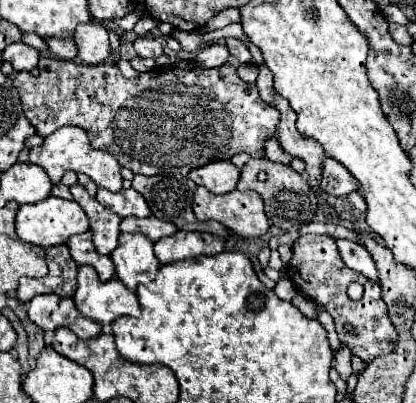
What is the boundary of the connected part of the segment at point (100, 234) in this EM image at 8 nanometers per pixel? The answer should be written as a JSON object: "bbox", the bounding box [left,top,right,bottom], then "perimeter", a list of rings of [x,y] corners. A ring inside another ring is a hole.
{"bbox":[70,184,120,254],"perimeter":[[[74,184],[70,186],[70,192],[74,196],[74,200],[82,206],[82,210],[86,212],[88,220],[90,220],[90,230],[94,232],[94,246],[100,254],[112,254],[116,244],[118,244],[118,236],[120,236],[120,218],[118,214],[114,214],[112,210],[106,210],[102,204],[96,202],[96,198],[92,198],[84,186]]]}

